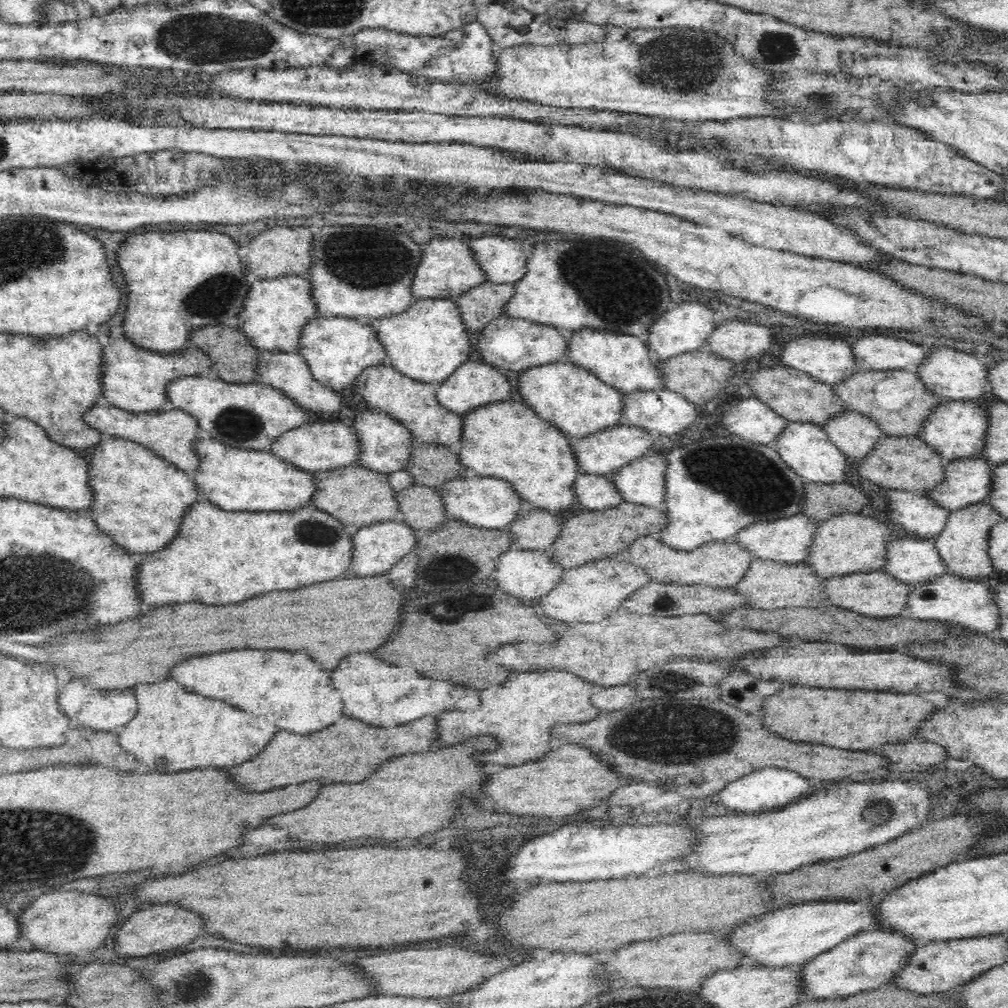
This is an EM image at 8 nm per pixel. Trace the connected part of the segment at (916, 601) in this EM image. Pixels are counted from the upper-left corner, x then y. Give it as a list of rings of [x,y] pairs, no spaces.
[[[947,572],[931,577],[916,588],[910,588],[905,612],[912,619],[936,619],[959,624],[967,634],[995,635],[998,628],[998,608],[994,608],[994,594],[988,586]]]

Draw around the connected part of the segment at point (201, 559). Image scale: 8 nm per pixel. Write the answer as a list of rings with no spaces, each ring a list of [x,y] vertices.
[[[196,500],[186,510],[176,538],[158,552],[144,553],[134,576],[142,602],[150,606],[202,602],[202,604],[236,604],[252,596],[310,586],[322,580],[342,576],[351,560],[351,534],[334,516],[312,508],[298,508],[292,512],[225,511],[211,502]]]

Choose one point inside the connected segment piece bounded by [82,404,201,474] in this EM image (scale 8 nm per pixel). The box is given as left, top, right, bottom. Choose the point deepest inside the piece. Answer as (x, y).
(169, 433)

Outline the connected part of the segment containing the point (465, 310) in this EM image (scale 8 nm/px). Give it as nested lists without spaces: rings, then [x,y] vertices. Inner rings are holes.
[[[484,280],[454,298],[458,314],[468,332],[482,332],[496,317],[504,315],[503,308],[514,297],[513,284],[494,284]]]

